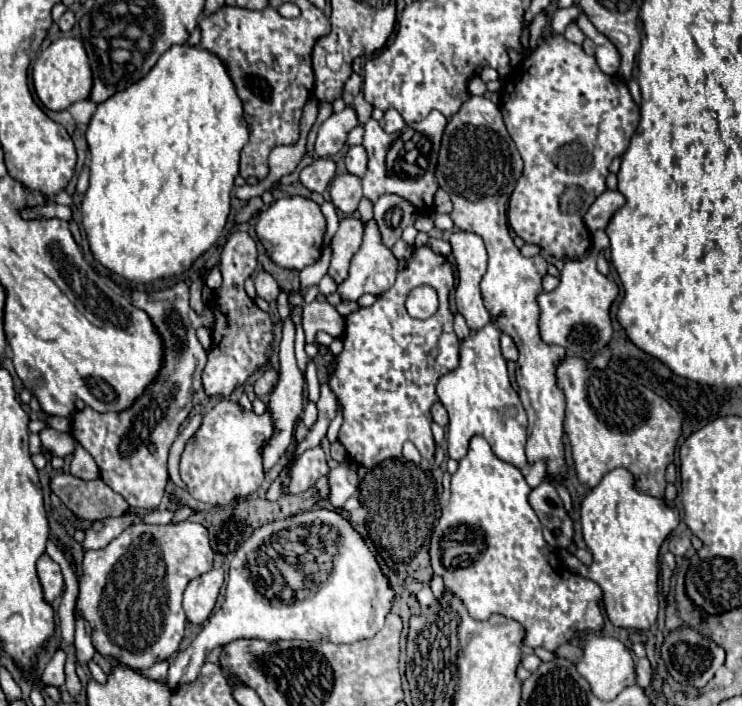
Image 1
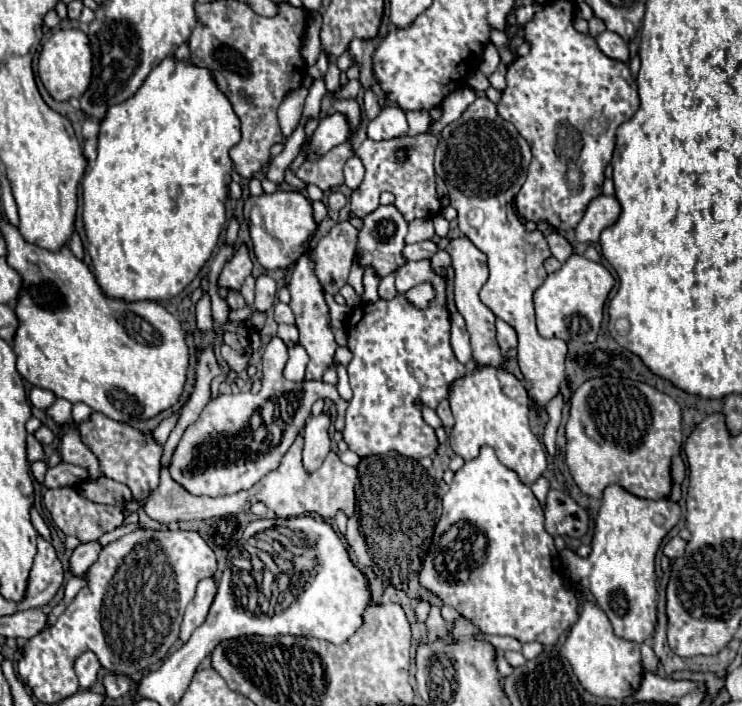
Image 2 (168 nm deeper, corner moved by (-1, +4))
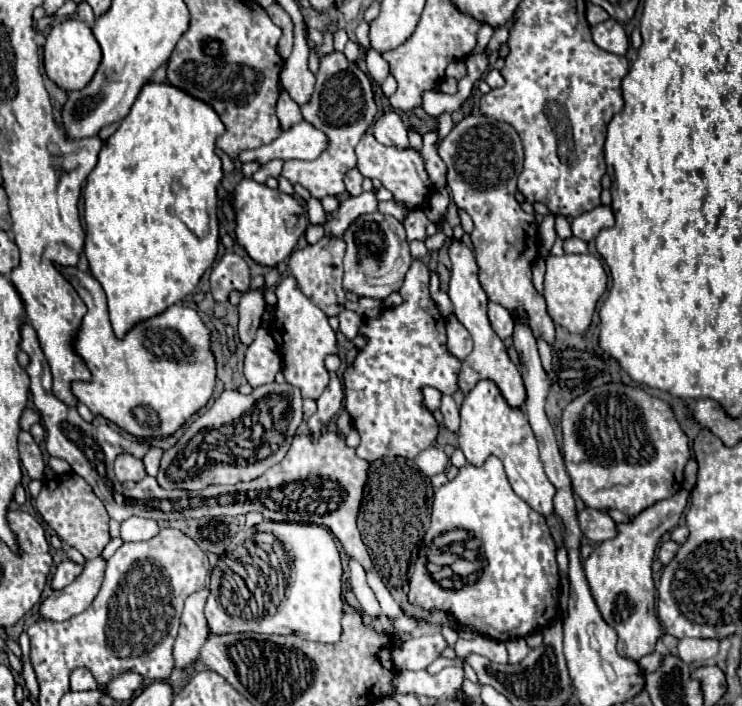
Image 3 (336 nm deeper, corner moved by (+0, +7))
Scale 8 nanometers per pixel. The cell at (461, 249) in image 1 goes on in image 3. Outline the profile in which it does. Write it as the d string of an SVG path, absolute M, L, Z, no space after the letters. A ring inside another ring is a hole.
M452 239L452 247L450 247L450 259L452 259L452 277L450 277L450 287L448 287L448 295L452 299L454 305L454 315L458 317L458 321L466 327L466 331L470 333L472 341L474 341L474 349L472 353L462 361L462 371L458 377L458 387L460 391L466 395L468 391L474 389L474 385L482 379L490 379L496 383L496 387L500 389L504 401L514 407L514 409L522 409L526 403L526 387L522 381L522 373L520 369L510 361L506 345L500 337L496 337L494 329L490 327L488 315L486 315L486 305L488 305L488 297L478 281L478 265L474 259L474 253L462 245L460 241Z

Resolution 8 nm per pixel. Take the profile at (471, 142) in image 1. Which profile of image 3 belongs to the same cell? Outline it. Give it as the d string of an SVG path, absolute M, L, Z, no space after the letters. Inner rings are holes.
M468 115L448 133L448 137L442 139L440 157L448 165L448 185L452 189L454 203L460 209L464 209L474 221L474 231L470 237L476 247L476 261L480 267L480 283L482 283L486 295L492 301L504 305L512 313L516 309L524 309L528 313L528 325L532 325L532 331L536 333L536 337L544 337L552 345L554 323L546 311L544 297L538 295L532 285L532 269L530 269L532 261L538 257L538 223L536 223L534 215L528 215L514 197L516 179L520 175L522 161L524 161L518 133L508 123Z

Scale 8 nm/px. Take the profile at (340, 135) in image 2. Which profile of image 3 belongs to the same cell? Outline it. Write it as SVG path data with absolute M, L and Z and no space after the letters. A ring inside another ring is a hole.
M306 121L292 125L290 129L282 131L280 137L276 137L272 143L262 145L252 151L242 151L238 155L238 161L256 161L256 163L268 163L272 159L302 159L302 161L312 161L316 159L322 151L328 139L324 133L318 129L312 129Z

